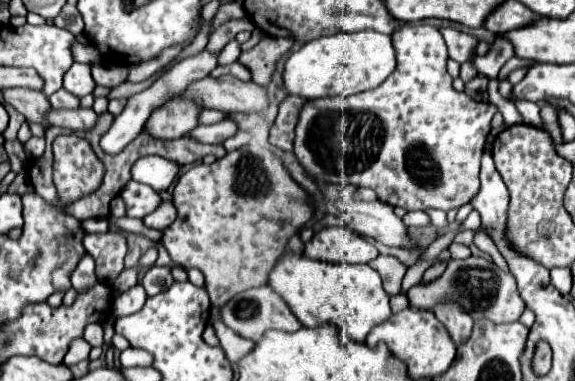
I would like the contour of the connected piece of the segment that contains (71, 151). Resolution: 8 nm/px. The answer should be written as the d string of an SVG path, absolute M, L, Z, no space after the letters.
M77 135L57 137L53 143L53 155L53 181L65 203L89 195L99 187L103 165L85 139Z

